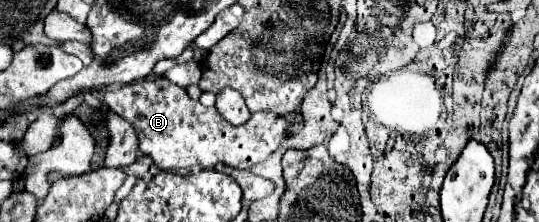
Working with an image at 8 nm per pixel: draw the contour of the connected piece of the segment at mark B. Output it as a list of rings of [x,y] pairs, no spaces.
[[[146,77],[124,87],[112,87],[104,93],[104,101],[108,109],[132,121],[140,139],[140,151],[148,151],[160,169],[208,169],[216,163],[250,169],[274,153],[290,129],[288,119],[272,111],[258,111],[250,117],[236,89],[222,89],[216,95],[216,107],[204,107],[200,101],[192,101],[186,89],[168,83],[164,77]]]

